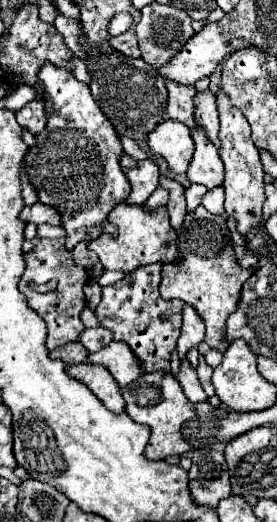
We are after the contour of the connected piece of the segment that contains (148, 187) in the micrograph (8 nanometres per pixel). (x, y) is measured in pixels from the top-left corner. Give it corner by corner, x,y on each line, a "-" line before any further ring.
123,153
123,157
121,157
121,167
131,183
131,195
129,195
127,203
143,205
159,185
159,167
151,159
135,161
127,153

